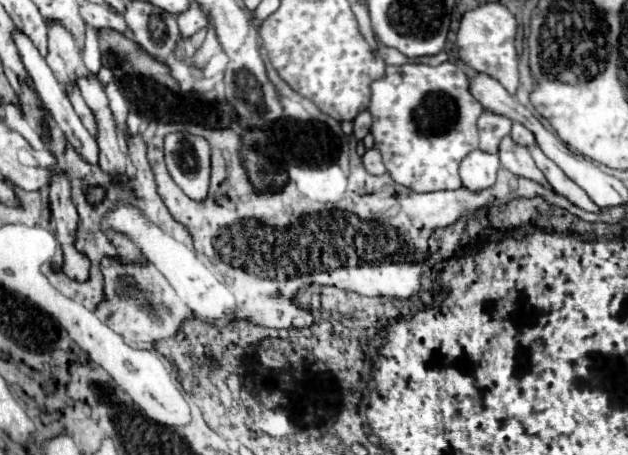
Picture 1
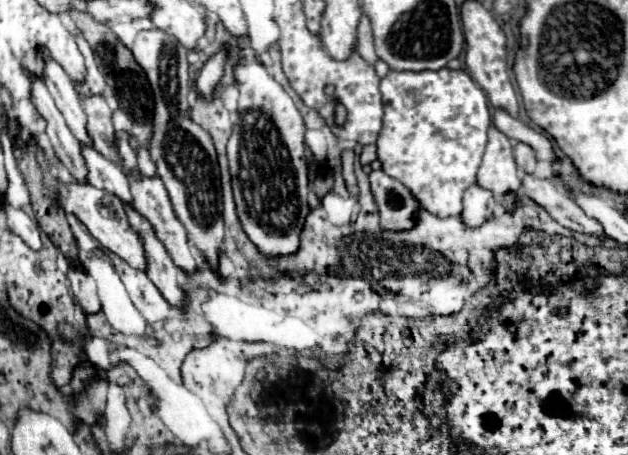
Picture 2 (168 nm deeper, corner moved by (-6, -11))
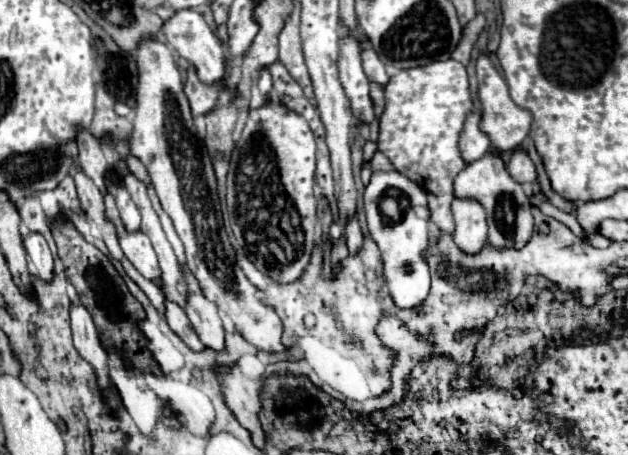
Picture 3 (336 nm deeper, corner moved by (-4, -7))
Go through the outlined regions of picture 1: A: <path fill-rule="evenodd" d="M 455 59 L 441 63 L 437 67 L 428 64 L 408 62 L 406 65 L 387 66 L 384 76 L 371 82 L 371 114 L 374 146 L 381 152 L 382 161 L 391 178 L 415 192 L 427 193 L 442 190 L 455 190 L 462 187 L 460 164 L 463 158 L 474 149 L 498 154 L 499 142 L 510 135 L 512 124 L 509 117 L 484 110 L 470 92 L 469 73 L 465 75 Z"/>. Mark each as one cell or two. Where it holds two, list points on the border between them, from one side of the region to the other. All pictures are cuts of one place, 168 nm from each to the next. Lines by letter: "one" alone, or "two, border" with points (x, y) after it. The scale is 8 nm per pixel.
A: two, border (484, 110), (477, 119), (479, 147)

